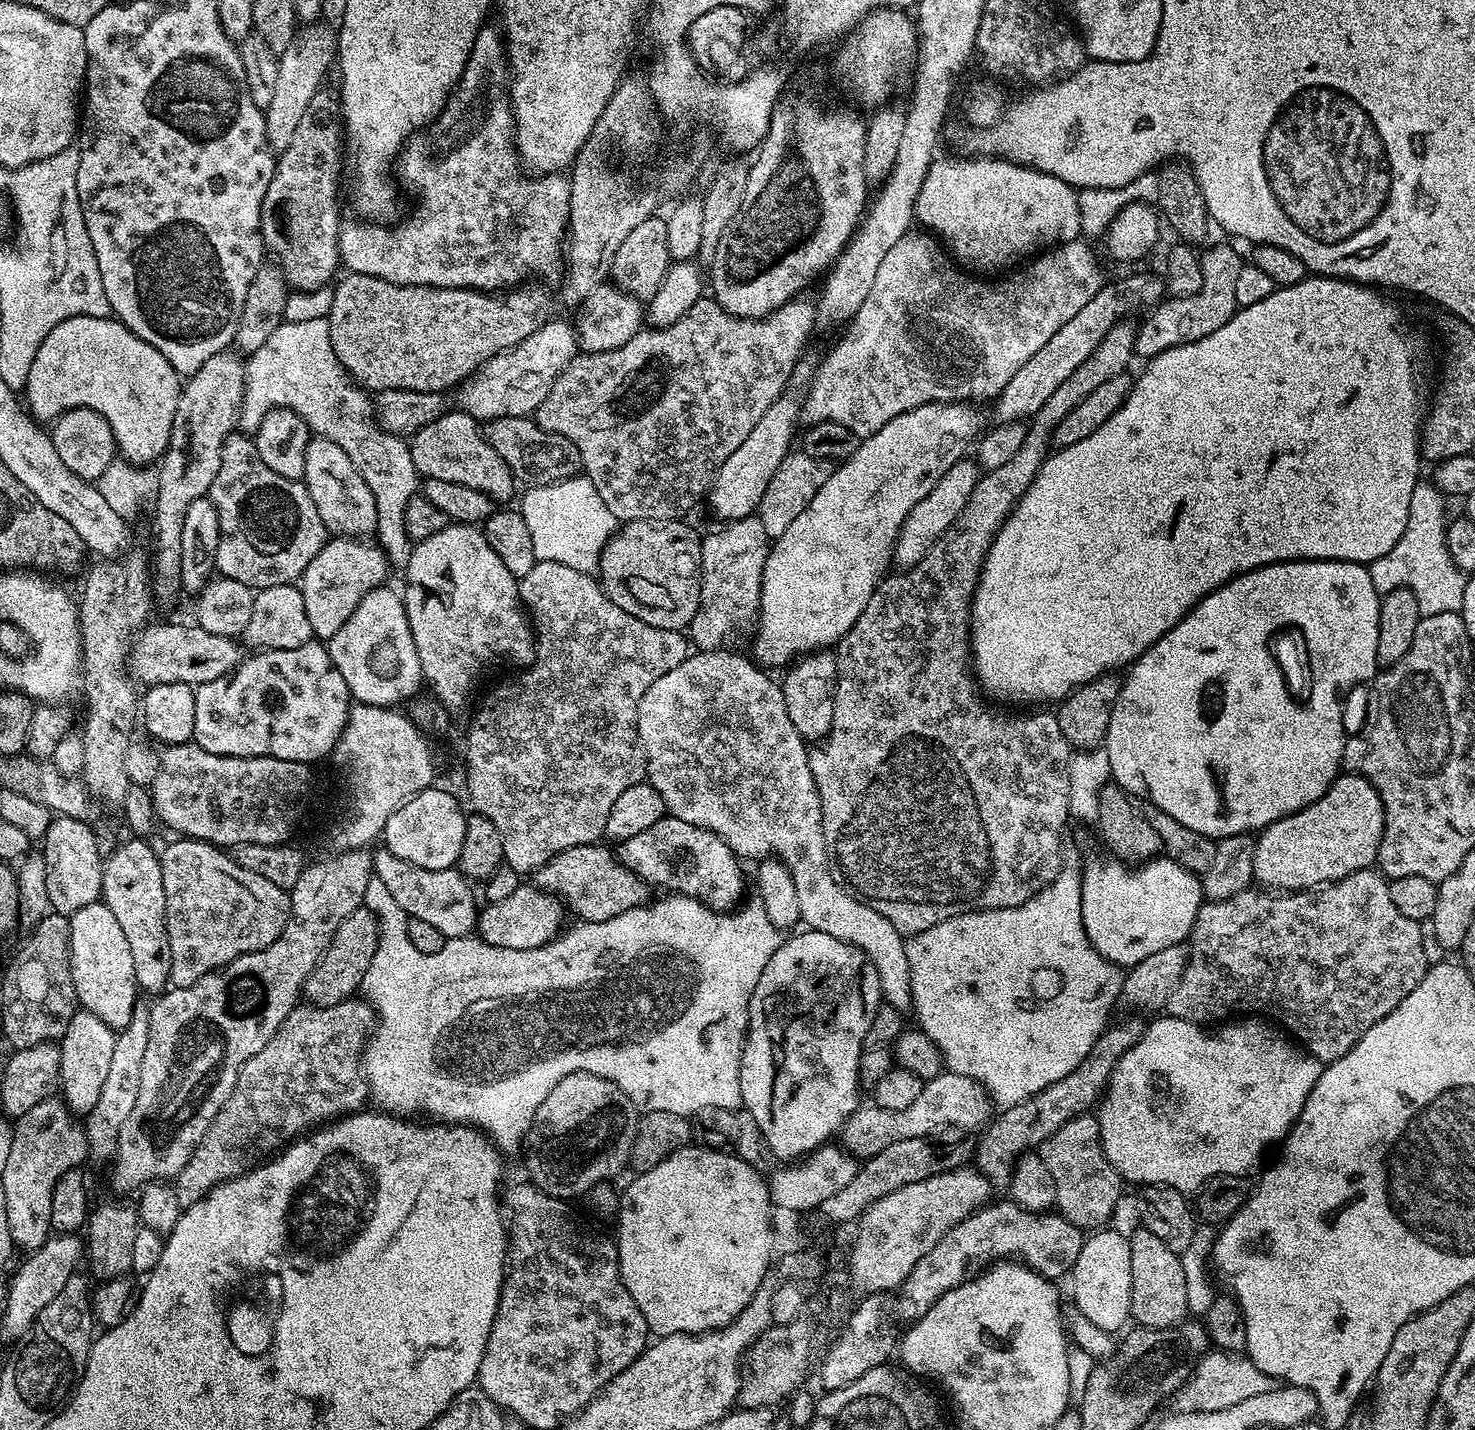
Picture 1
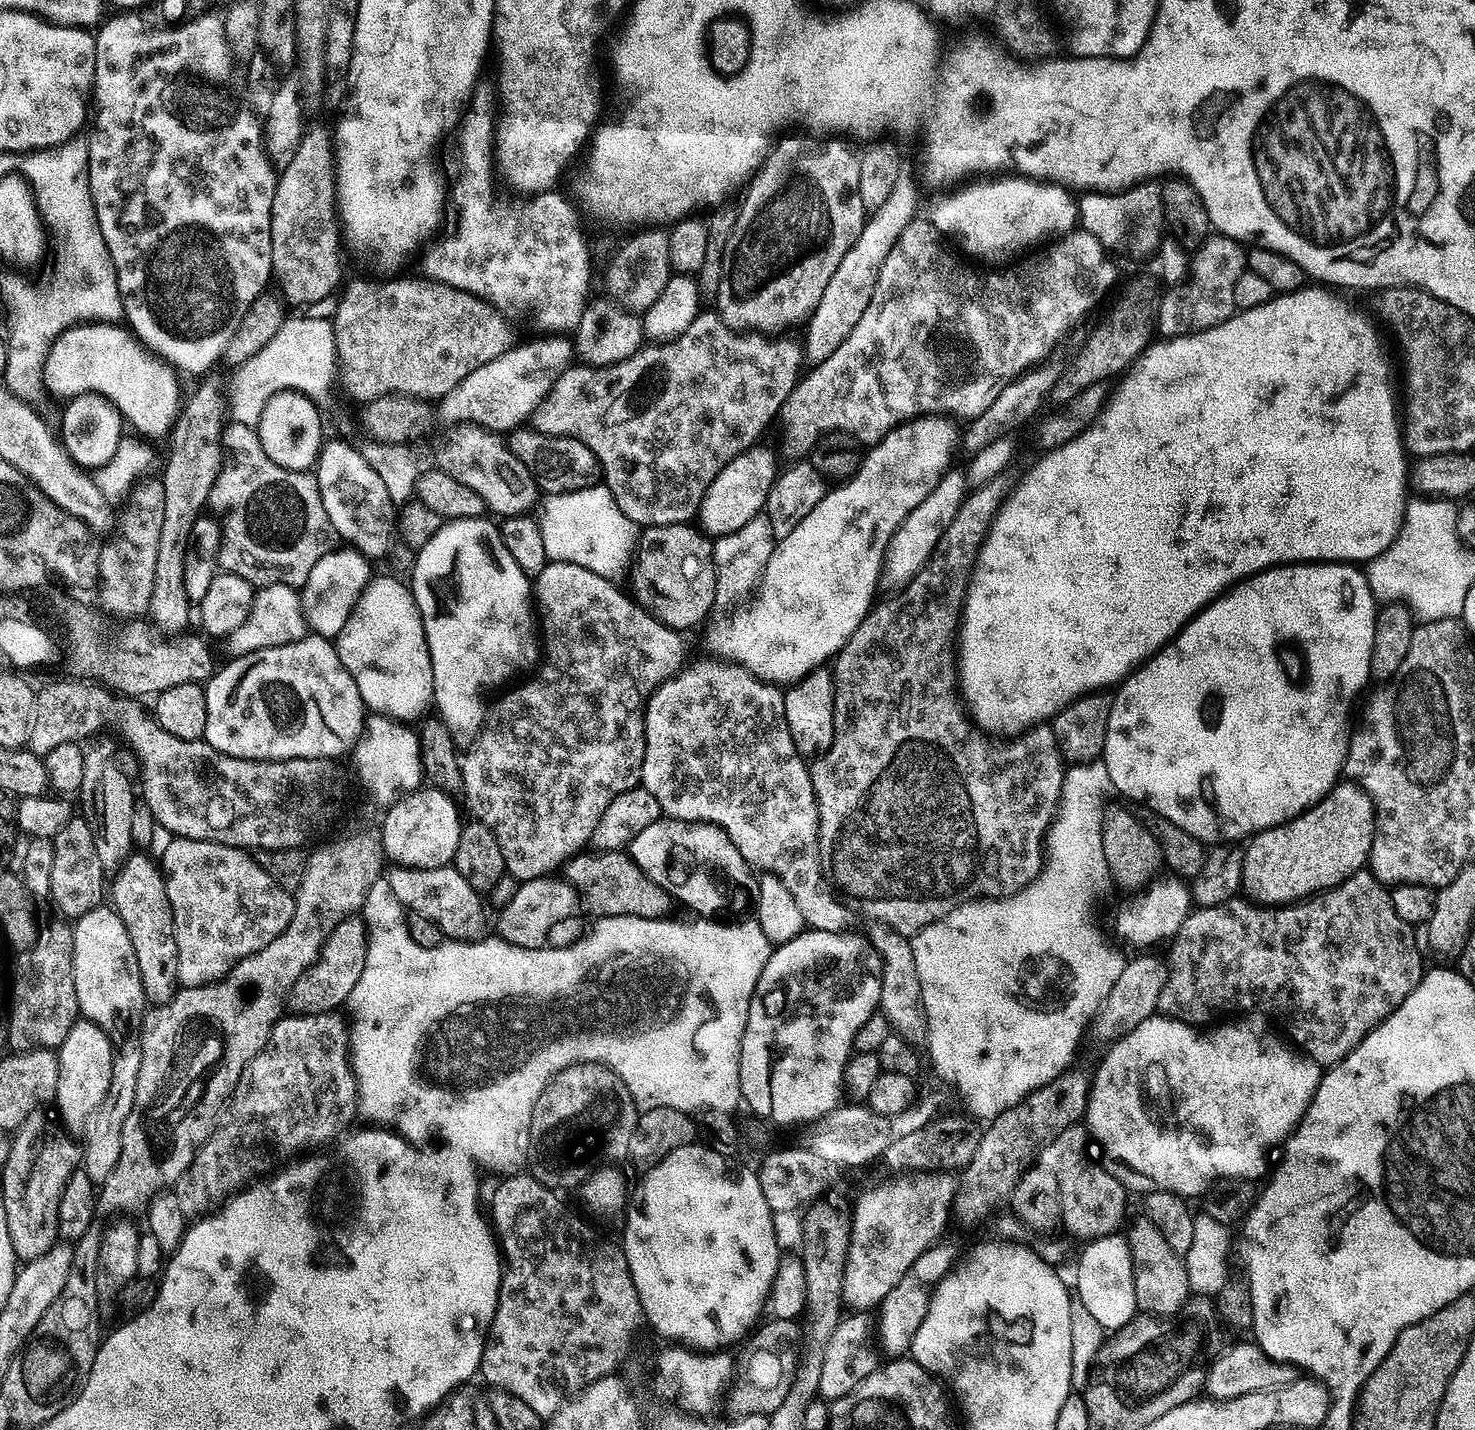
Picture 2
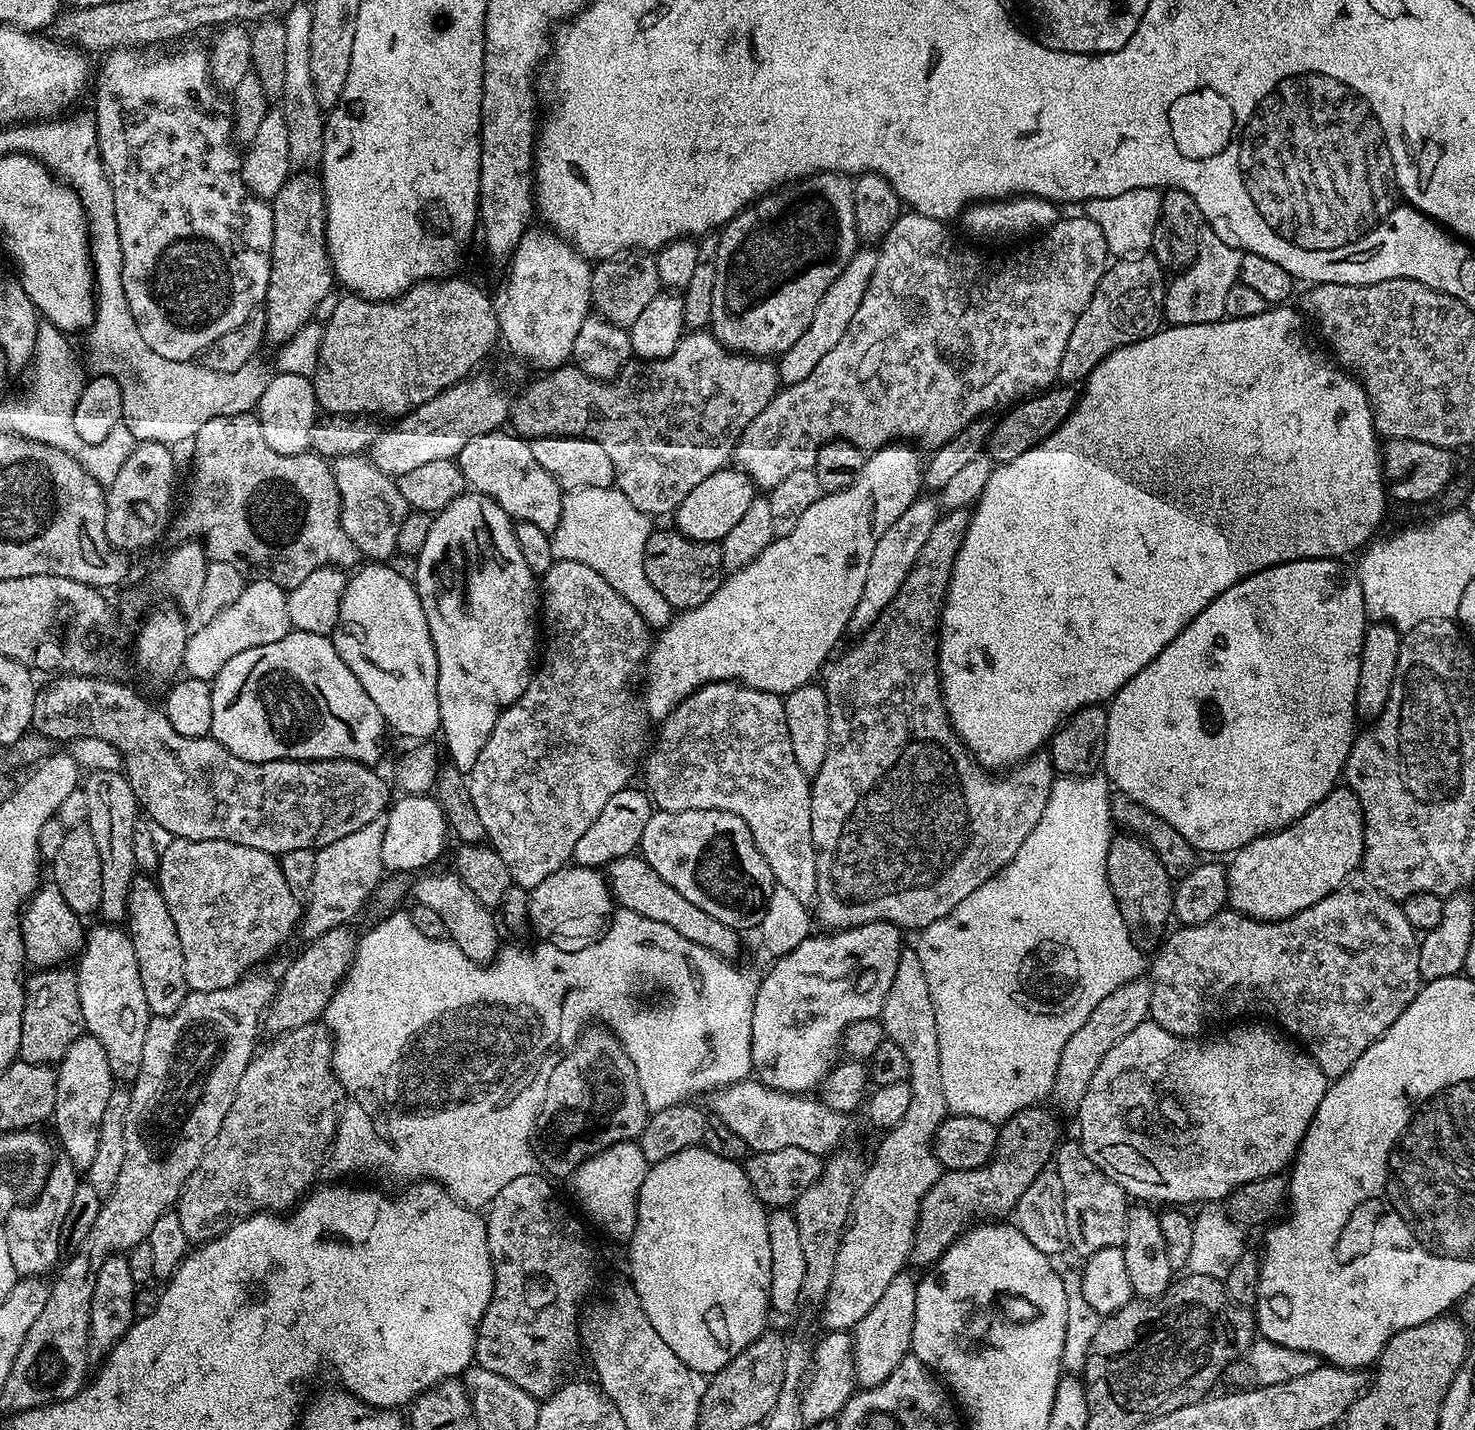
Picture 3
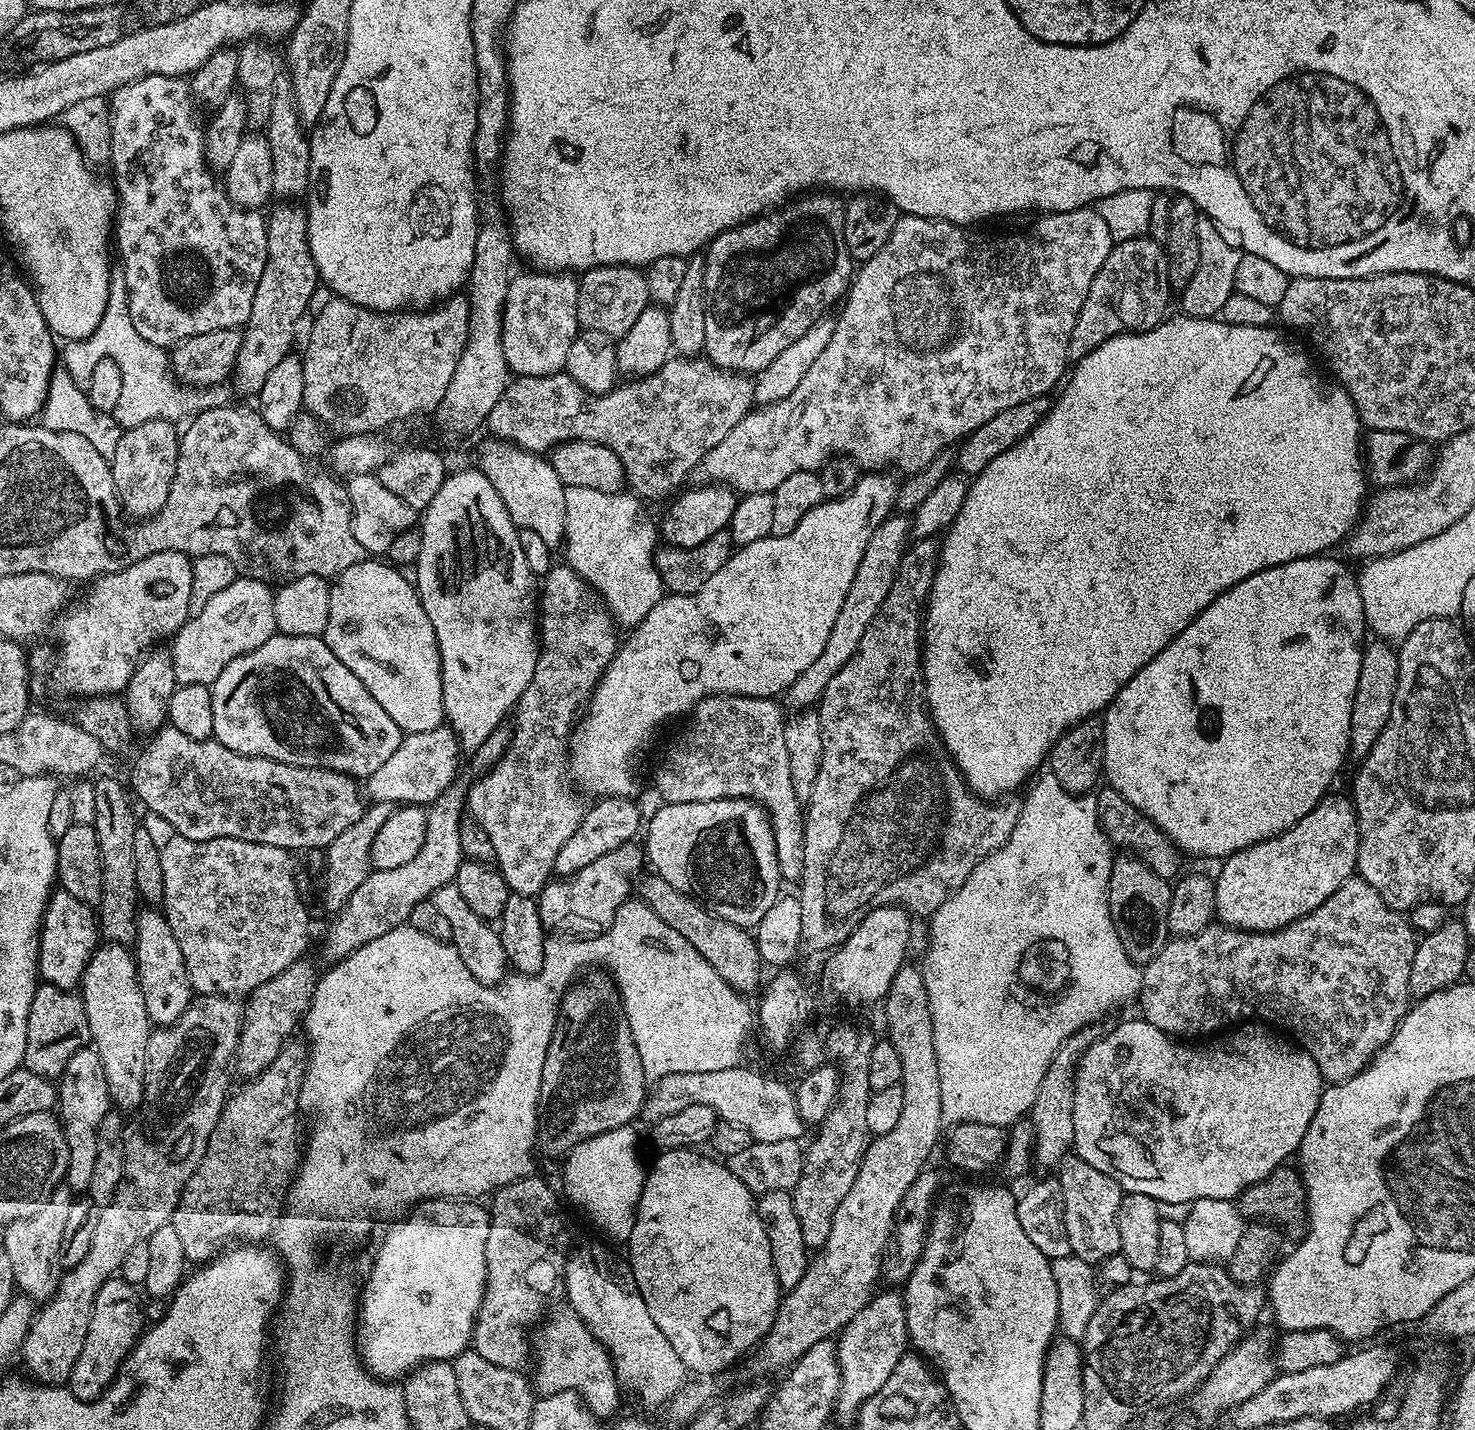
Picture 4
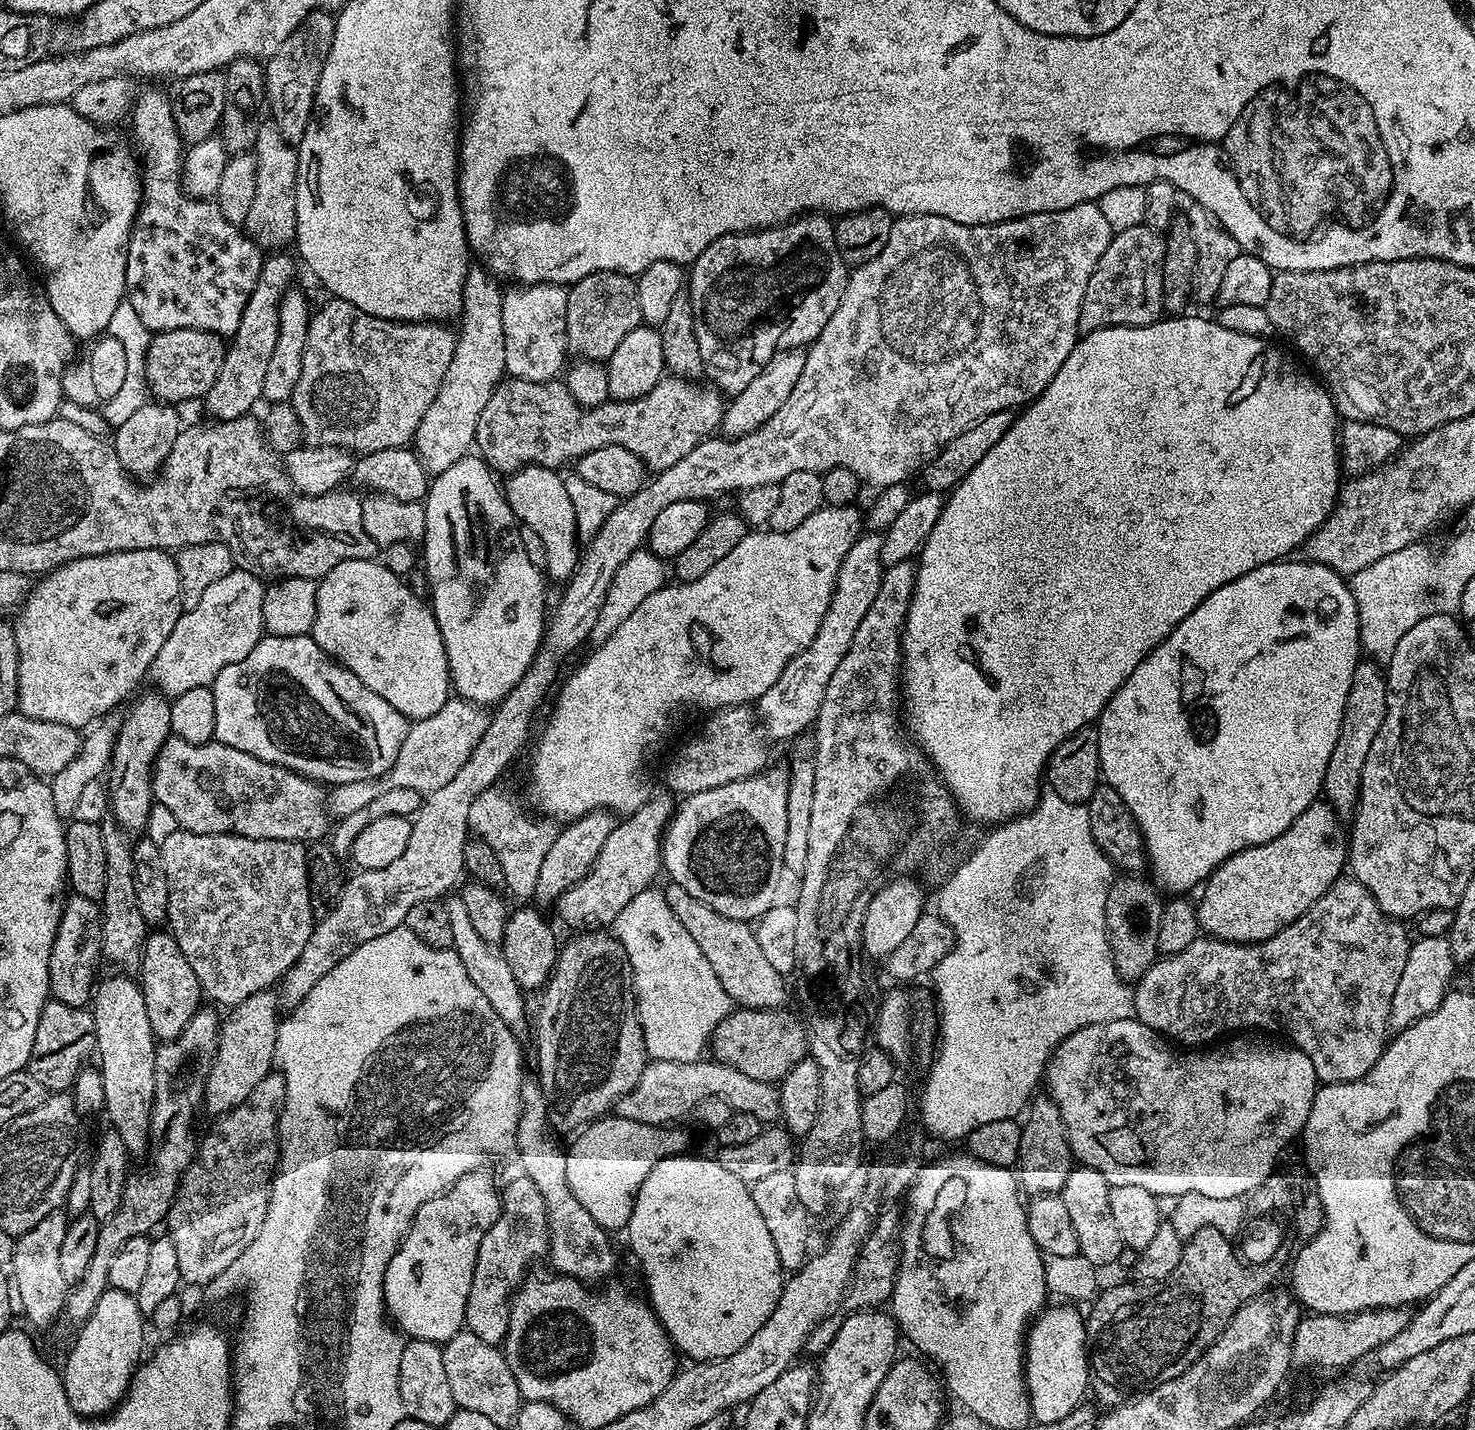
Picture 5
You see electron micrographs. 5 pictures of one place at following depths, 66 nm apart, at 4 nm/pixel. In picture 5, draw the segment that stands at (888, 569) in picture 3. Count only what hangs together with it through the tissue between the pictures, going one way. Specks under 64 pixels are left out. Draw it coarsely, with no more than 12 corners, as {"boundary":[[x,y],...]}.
{"boundary":[[879,532],[856,537],[826,618],[760,696],[758,720],[791,741],[815,725],[885,569]]}

